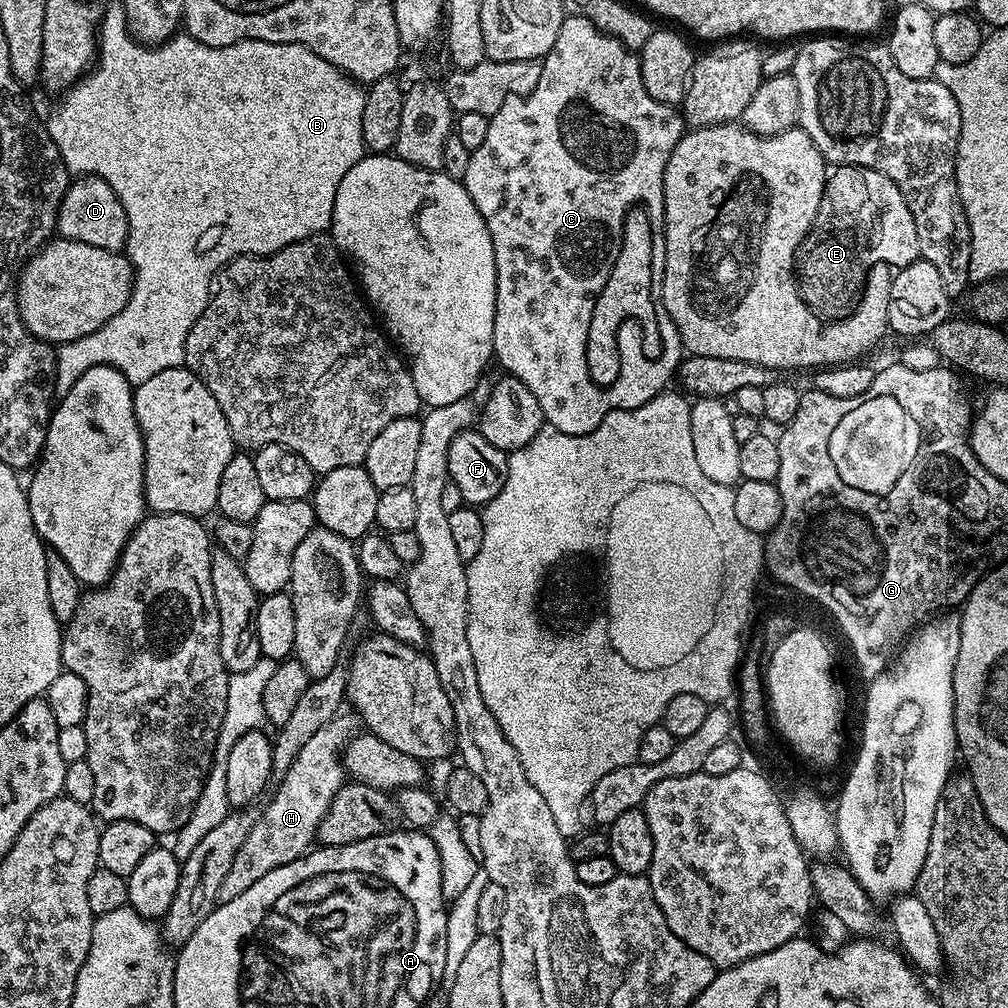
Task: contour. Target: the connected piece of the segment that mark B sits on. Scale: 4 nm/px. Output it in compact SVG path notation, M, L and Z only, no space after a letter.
M116 2L103 9L94 67L75 81L64 94L53 106L48 120L46 118L47 130L57 144L69 173L102 178L112 187L114 194L118 194L122 210L126 210L128 219L126 255L132 263L132 293L126 306L122 306L122 310L114 314L110 322L94 330L94 334L86 334L86 338L66 342L55 349L54 388L60 394L68 392L70 386L74 386L74 382L78 382L78 378L82 378L82 374L86 374L86 370L94 366L105 364L116 368L134 386L150 382L150 378L154 378L154 374L162 374L162 370L181 367L184 363L186 338L194 322L198 322L202 310L206 310L214 291L214 281L224 265L240 256L272 256L302 238L327 233L332 227L334 198L338 194L338 186L346 170L350 170L350 166L357 164L366 155L362 138L365 89L345 72L339 72L333 64L326 62L326 58L318 58L314 50L301 44L275 44L261 40L243 40L240 44L208 48L187 34L176 34L163 44L149 46L133 38L128 30L126 14Z

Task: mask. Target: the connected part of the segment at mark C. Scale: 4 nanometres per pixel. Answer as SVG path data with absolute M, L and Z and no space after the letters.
M565 15L562 26L558 30L558 38L554 38L554 46L542 57L542 78L538 78L538 86L527 96L511 96L502 102L502 107L490 118L490 131L478 150L474 150L469 158L469 166L462 181L464 188L474 198L474 206L478 206L478 214L486 222L486 230L490 230L490 242L494 242L494 262L496 263L496 309L494 310L494 338L492 339L492 354L495 363L504 367L507 375L518 378L534 398L538 398L538 406L542 406L542 414L549 425L556 427L559 434L581 436L592 432L602 422L607 412L617 412L623 408L637 408L658 393L669 387L668 379L677 375L682 363L682 345L680 335L676 333L674 322L670 314L666 314L666 306L658 304L658 316L664 330L664 354L656 360L646 360L642 364L640 378L636 378L636 370L626 370L624 376L614 384L610 392L598 392L592 386L594 372L586 372L586 365L590 363L590 341L594 336L594 325L590 318L596 318L596 308L602 303L600 296L609 291L614 280L614 273L618 262L622 260L622 248L626 242L626 229L630 227L630 216L636 214L636 198L640 194L664 194L664 186L646 186L664 182L666 162L686 131L684 117L673 105L663 104L650 94L646 94L646 86L642 82L640 58L635 51L629 50L618 42L618 38L608 36L598 26L591 24L586 18Z

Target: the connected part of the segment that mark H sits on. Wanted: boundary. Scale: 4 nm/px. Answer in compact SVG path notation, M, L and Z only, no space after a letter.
M338 714L302 750L298 750L298 758L294 758L294 766L279 777L276 793L268 805L263 805L260 820L250 830L246 842L242 842L242 850L238 850L238 858L230 865L230 874L222 881L220 900L238 898L242 890L250 890L258 878L270 874L278 866L286 866L286 862L294 862L313 847L316 831L326 818L326 812L336 791L346 783L346 773L342 753L344 745L352 739L358 728L355 715Z

